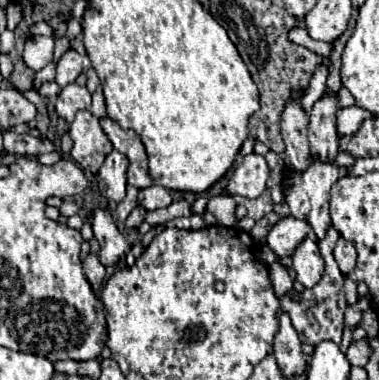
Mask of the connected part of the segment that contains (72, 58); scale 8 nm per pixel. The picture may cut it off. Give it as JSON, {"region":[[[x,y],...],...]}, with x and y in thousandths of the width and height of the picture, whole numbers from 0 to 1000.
{"region":[[[187,126],[150,163],[150,205],[145,205],[145,216],[166,232],[166,226],[187,221],[214,189],[219,189],[219,179],[214,179],[214,147]]]}

